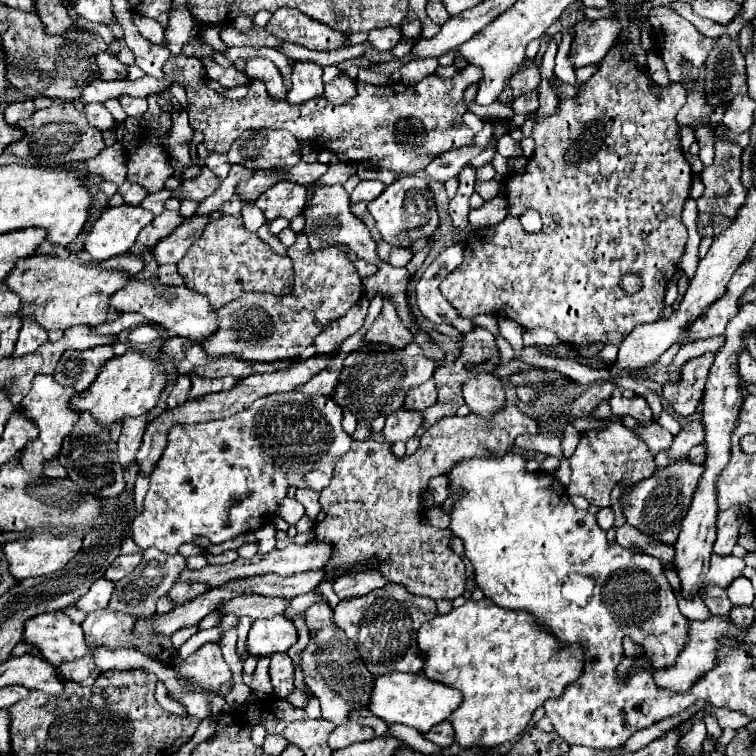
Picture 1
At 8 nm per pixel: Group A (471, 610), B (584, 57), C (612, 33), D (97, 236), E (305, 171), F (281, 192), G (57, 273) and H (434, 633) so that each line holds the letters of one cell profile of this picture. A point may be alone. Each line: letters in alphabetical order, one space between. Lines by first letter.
A H
B C
D
E
F
G

